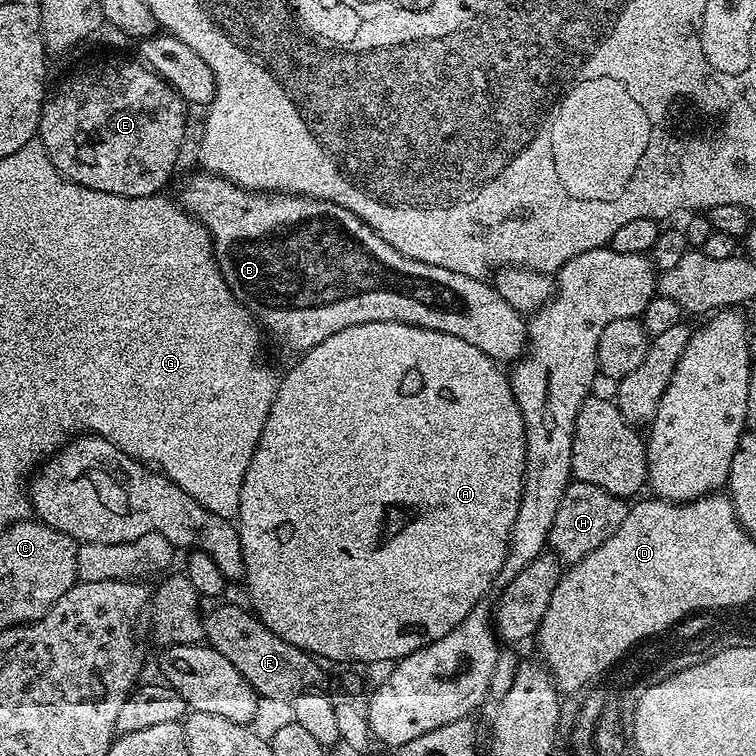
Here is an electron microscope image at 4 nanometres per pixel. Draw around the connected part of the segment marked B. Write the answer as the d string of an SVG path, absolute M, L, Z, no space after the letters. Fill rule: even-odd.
M211 174L192 176L180 188L178 203L189 216L193 216L210 234L212 249L216 255L216 264L220 267L226 286L234 294L234 298L256 320L265 333L268 332L284 348L295 354L303 354L308 349L318 346L318 342L326 342L330 334L338 334L338 330L346 330L350 326L362 326L366 322L402 322L410 326L418 326L426 330L434 330L442 334L454 334L454 338L462 338L462 342L470 342L470 346L478 346L482 354L497 362L515 362L524 355L528 343L528 325L525 317L510 302L498 294L498 290L487 279L454 274L454 270L446 270L442 266L430 266L426 262L418 262L414 258L406 258L386 238L382 238L369 224L362 222L358 214L351 212L346 206L338 206L329 200L319 200L313 196L297 196L290 192L252 192L249 188L239 188L229 180Z

